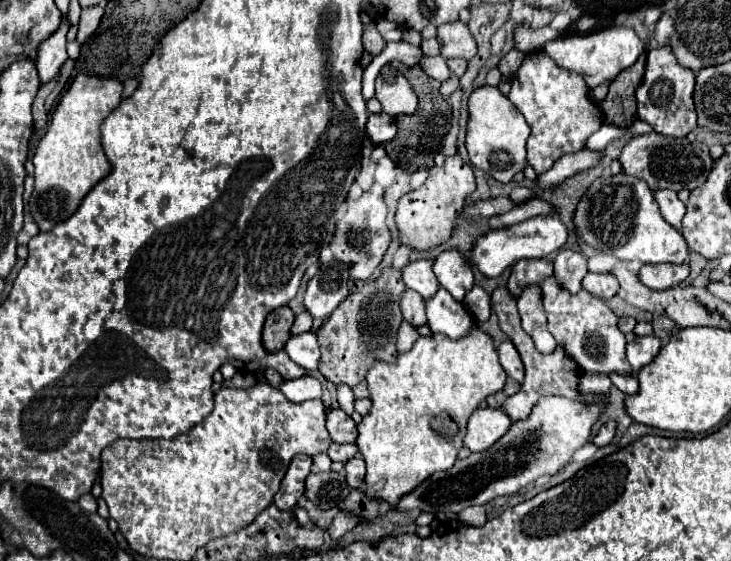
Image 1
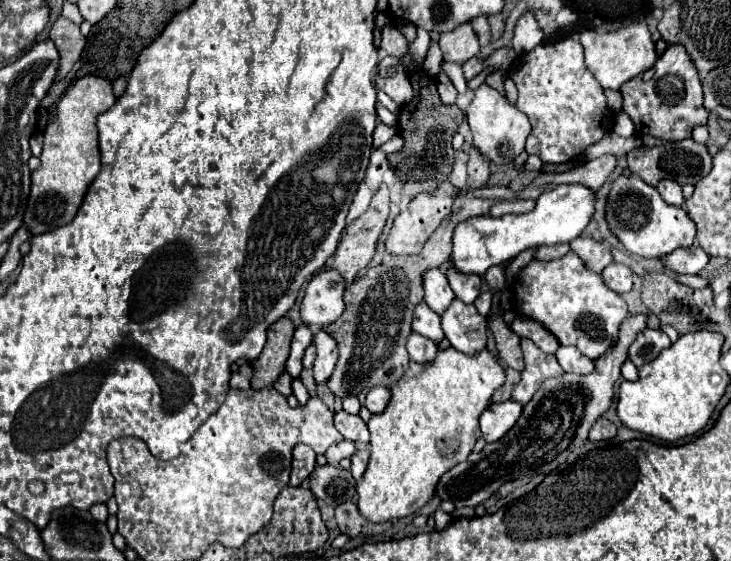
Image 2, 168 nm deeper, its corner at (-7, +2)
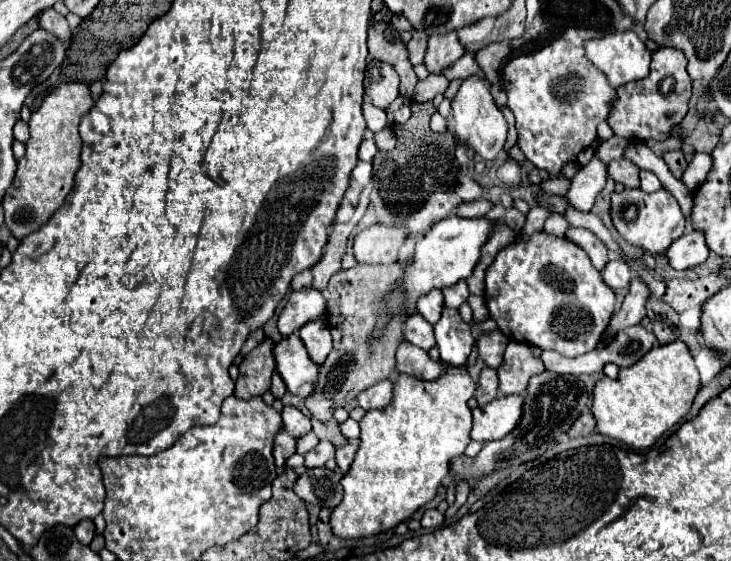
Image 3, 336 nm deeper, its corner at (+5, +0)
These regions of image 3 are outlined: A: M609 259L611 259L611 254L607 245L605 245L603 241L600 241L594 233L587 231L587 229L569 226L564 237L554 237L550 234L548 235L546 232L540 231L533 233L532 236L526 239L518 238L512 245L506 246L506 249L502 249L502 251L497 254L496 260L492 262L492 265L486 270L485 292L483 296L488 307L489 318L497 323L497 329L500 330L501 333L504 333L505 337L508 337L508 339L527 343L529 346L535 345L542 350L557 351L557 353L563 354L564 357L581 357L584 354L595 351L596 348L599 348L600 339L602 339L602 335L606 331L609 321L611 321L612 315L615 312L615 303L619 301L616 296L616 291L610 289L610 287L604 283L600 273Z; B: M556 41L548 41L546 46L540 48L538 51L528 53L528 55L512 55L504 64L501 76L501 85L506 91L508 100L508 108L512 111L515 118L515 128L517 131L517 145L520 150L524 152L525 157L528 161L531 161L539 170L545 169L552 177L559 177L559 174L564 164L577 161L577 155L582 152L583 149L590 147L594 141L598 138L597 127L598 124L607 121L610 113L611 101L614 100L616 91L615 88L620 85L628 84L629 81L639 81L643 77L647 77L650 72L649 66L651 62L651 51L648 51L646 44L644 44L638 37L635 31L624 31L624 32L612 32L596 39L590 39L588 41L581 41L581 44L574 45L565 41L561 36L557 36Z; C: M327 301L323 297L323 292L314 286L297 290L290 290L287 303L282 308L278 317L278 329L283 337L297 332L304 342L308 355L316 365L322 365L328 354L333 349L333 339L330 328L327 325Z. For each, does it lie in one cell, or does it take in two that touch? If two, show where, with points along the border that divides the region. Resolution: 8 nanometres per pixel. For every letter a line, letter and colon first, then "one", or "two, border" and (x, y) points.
A: two, border (563, 237), (568, 238), (577, 245), (586, 254), (591, 264), (599, 271)
B: two, border (581, 43), (585, 56), (614, 88)
C: two, border (325, 314), (306, 322), (297, 332)

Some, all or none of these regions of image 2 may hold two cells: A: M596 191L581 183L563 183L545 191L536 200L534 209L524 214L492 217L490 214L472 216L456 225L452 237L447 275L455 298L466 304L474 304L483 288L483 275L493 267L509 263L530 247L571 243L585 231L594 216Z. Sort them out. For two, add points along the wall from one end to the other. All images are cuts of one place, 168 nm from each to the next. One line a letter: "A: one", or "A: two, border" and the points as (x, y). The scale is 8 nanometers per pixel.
A: two, border (448, 267), (450, 266), (461, 273), (478, 274), (481, 277)

